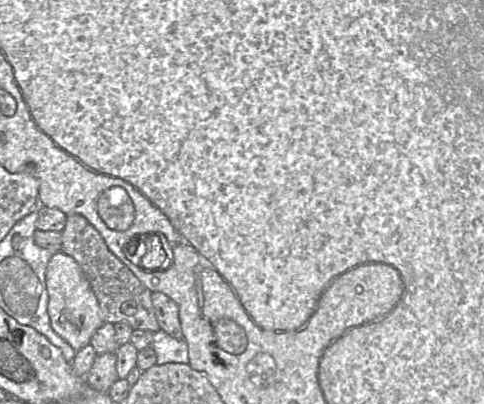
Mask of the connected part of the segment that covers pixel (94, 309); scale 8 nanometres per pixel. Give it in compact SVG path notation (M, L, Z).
M58 251L50 258L46 269L48 315L52 329L76 351L90 344L93 333L104 323L98 300L75 259Z

